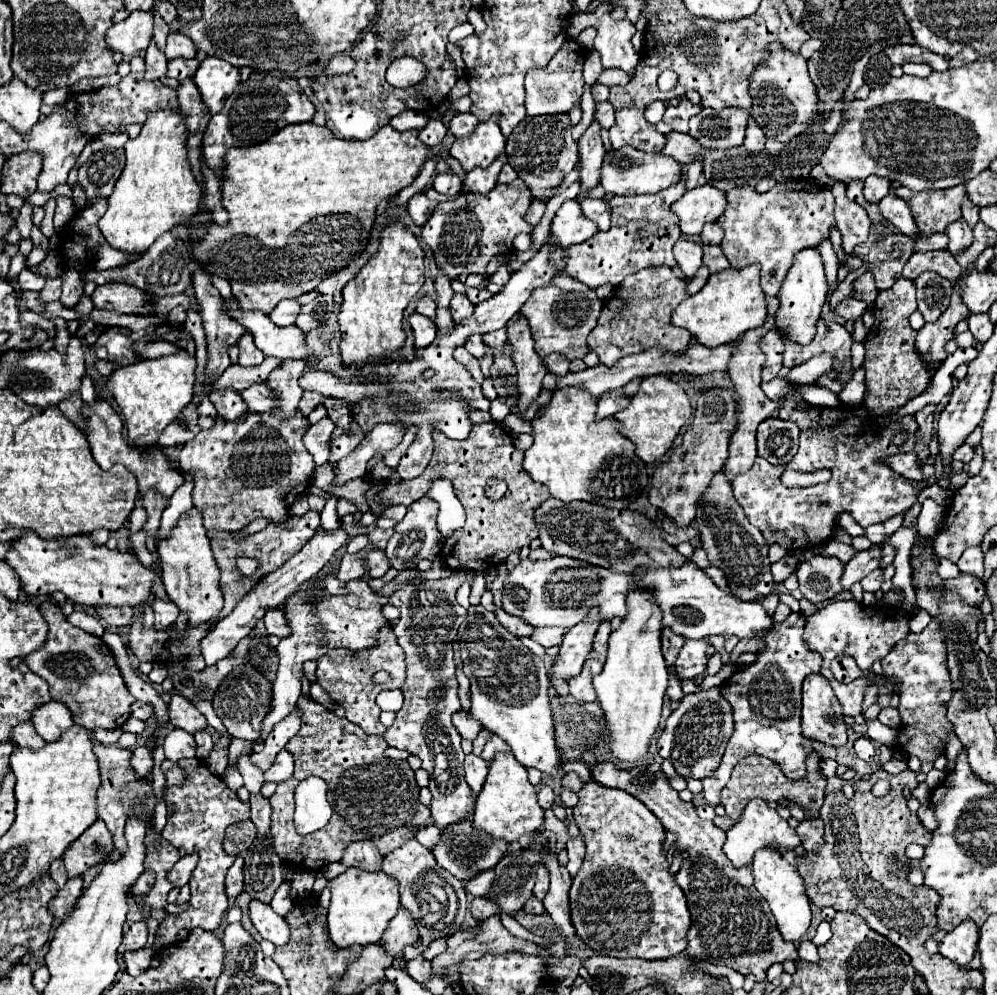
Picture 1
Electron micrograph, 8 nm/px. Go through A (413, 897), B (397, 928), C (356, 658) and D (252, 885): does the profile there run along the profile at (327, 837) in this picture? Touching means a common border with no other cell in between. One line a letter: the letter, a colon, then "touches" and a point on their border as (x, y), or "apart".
A: touches (399, 846)
B: apart
C: touches (362, 728)
D: touches (273, 848)

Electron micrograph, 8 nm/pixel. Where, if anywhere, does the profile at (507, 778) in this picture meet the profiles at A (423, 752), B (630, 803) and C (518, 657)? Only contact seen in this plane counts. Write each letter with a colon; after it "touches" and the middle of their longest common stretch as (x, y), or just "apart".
A: touches (474, 803)
B: apart
C: touches (518, 760)

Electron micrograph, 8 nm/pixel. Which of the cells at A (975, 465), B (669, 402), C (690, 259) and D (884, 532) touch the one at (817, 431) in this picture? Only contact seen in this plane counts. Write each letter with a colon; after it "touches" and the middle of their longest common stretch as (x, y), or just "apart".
A: apart
B: apart
C: apart
D: touches (884, 520)

